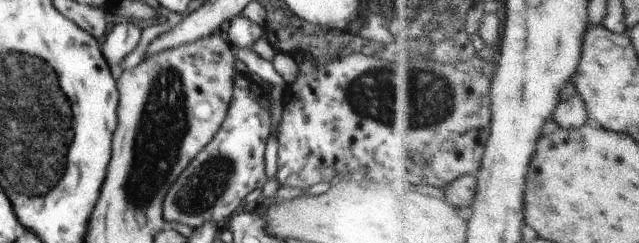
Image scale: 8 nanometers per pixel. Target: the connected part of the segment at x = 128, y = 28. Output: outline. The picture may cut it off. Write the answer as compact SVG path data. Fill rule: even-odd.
M124 21L106 33L106 41L101 46L101 51L115 77L121 72L120 63L136 49L141 33L142 29L134 21Z

